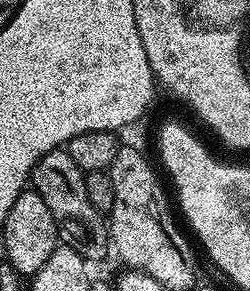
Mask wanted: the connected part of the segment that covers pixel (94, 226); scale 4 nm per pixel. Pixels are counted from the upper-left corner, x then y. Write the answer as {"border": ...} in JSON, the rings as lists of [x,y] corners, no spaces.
{"border":[[[64,147],[53,148],[33,167],[31,188],[41,195],[43,202],[47,202],[47,210],[57,223],[60,239],[68,247],[73,248],[78,254],[84,256],[86,261],[101,260],[105,251],[110,251],[109,230],[106,217],[95,206],[91,206],[87,198],[87,186],[85,185],[85,172],[72,161]]]}

